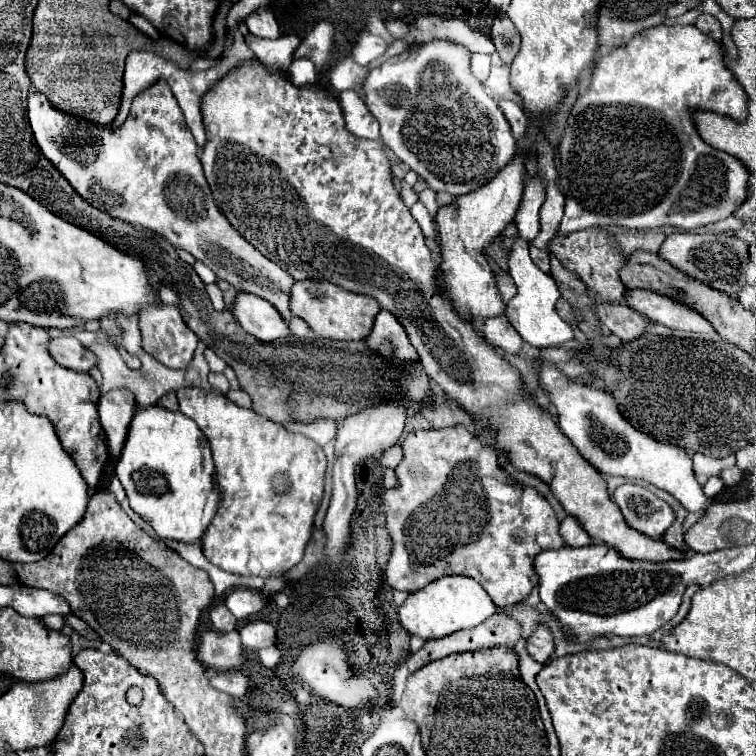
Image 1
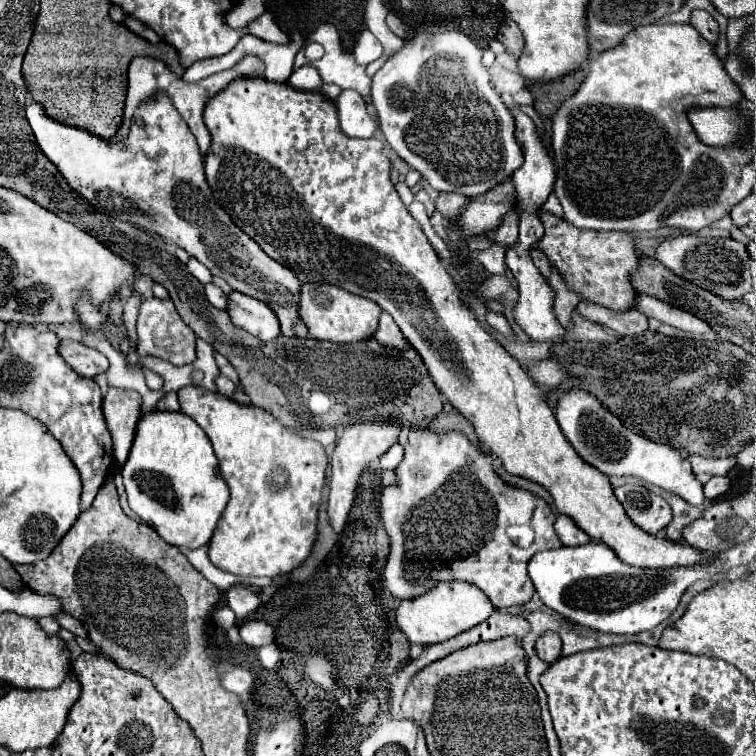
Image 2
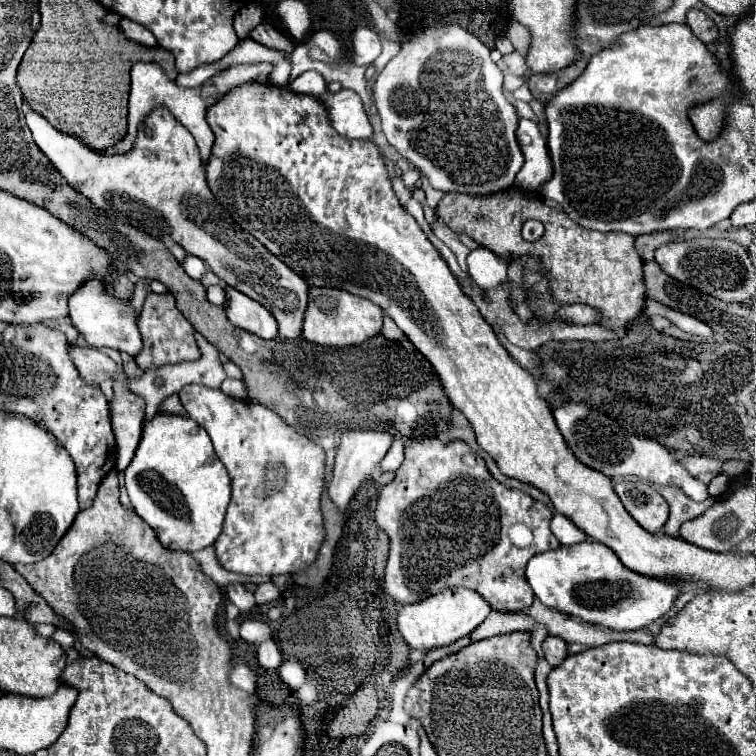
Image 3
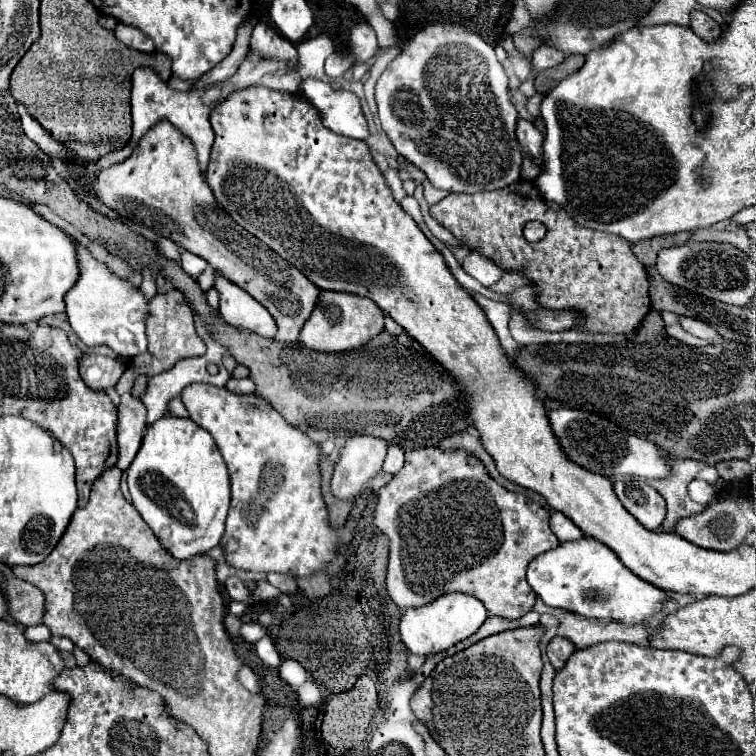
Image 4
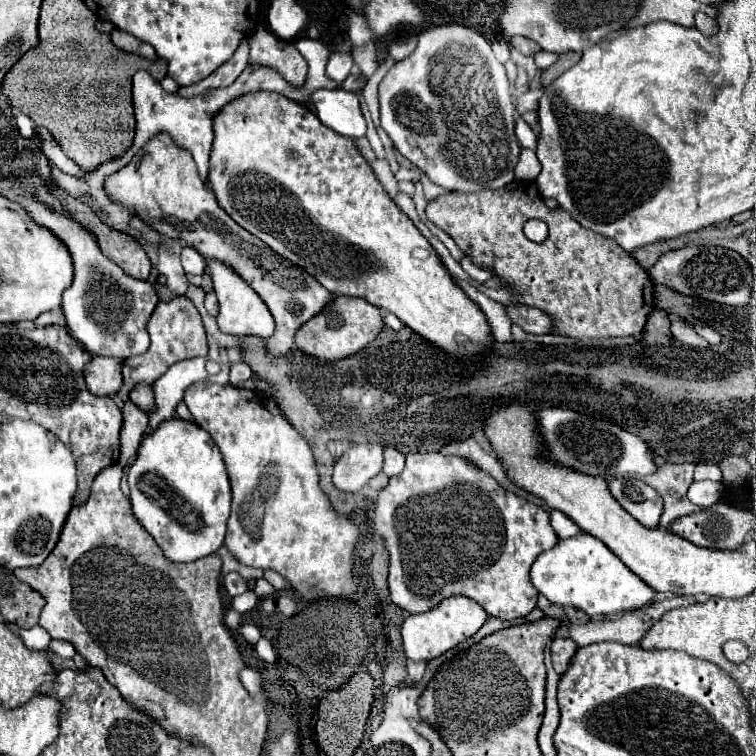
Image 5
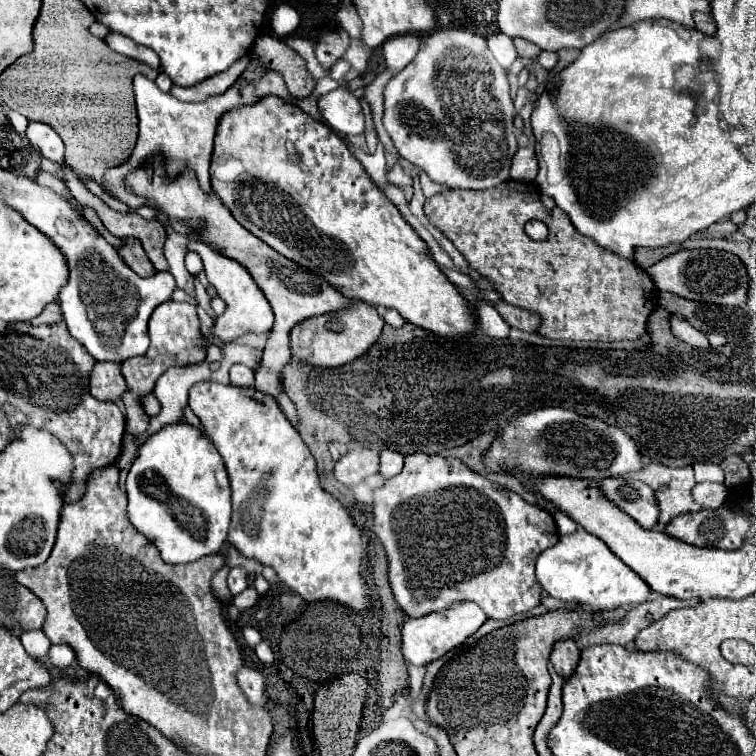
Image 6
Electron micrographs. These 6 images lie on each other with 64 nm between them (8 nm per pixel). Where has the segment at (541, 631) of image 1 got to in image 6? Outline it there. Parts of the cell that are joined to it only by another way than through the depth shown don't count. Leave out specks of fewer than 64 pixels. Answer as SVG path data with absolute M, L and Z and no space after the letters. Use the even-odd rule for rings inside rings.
M572 638L558 640L552 648L552 654L550 654L550 662L554 664L556 672L562 678L568 678L574 672L578 658L580 658L580 650Z

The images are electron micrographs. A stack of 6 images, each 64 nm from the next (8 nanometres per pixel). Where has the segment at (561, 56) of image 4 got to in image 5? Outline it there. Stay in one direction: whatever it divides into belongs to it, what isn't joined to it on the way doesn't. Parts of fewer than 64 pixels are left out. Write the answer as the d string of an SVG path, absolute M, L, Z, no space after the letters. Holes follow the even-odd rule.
M540 50L540 52L534 56L534 62L536 62L536 66L538 66L540 70L552 66L556 60L558 60L558 56L556 56L556 54L550 54L550 52L546 52L546 50Z

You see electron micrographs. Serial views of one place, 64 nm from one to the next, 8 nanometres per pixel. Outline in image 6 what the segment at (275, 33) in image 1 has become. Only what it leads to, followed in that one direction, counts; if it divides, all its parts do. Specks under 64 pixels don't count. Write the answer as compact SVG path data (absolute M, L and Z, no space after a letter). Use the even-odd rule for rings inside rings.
M260 34L250 52L252 56L256 56L258 64L266 64L274 72L282 74L290 94L304 98L312 92L314 82L310 80L306 60L290 46L286 46L280 38L274 38L270 34Z

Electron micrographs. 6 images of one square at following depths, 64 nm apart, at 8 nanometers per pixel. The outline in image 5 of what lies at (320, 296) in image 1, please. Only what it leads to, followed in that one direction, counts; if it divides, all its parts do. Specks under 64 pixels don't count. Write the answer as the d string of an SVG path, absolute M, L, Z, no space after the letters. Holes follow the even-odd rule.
M336 296L322 312L318 312L312 320L308 320L298 332L296 332L296 346L316 358L332 360L332 358L346 358L350 354L356 354L364 346L368 346L384 328L380 308L366 302L364 298L352 298L352 296Z

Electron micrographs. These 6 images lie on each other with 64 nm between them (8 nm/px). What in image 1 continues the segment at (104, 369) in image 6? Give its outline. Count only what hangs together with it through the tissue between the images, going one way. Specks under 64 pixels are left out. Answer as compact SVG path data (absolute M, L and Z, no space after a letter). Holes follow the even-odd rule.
M50 338L48 342L48 352L50 356L64 368L70 370L82 370L88 372L90 368L96 366L96 356L86 350L76 338Z

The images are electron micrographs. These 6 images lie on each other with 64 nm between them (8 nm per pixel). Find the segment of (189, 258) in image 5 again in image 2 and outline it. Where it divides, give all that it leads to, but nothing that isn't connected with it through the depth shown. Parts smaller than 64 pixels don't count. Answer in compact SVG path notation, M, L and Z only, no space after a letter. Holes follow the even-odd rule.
M190 258L190 262L188 262L188 270L190 270L202 284L208 284L208 282L212 280L213 275L210 270L208 270L204 264L200 264L198 260L194 260L194 258Z

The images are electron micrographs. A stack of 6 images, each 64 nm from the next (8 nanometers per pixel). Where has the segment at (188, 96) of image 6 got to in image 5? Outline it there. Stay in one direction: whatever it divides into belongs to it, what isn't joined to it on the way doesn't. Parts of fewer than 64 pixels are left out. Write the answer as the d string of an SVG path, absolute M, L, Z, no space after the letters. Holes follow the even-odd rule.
M242 38L240 46L236 48L236 54L228 62L224 62L218 70L214 70L208 78L200 80L198 84L188 86L188 88L180 88L178 94L182 94L182 96L194 96L194 94L202 94L202 92L206 92L210 88L228 86L228 84L232 84L238 78L240 70L246 68L246 64L248 64L248 40Z

